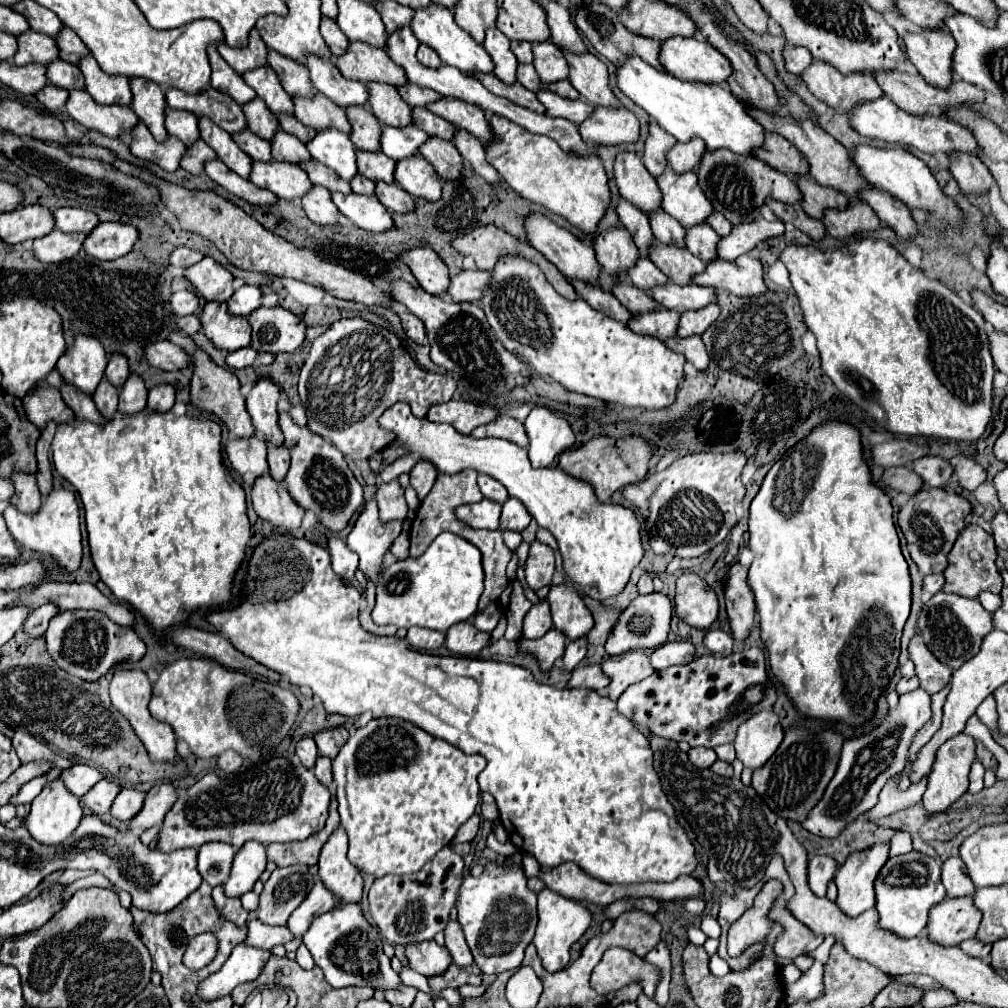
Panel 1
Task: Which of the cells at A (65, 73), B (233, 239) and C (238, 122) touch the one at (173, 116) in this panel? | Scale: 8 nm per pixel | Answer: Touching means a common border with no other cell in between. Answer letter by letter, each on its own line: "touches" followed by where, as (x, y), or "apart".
A: apart
B: apart
C: touches (184, 109)

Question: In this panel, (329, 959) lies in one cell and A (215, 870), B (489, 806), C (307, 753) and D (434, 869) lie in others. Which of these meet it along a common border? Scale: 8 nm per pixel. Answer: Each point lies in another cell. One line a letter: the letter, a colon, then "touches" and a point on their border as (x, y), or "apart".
A: apart
B: apart
C: apart
D: touches (379, 933)

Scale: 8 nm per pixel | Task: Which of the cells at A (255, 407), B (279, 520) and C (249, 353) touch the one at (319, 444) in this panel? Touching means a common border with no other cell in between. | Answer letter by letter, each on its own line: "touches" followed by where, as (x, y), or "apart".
A: touches (280, 427)
B: touches (293, 496)
C: apart

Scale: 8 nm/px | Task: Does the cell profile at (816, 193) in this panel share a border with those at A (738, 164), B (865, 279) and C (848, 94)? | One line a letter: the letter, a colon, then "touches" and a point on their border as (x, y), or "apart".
A: touches (798, 188)
B: apart
C: apart

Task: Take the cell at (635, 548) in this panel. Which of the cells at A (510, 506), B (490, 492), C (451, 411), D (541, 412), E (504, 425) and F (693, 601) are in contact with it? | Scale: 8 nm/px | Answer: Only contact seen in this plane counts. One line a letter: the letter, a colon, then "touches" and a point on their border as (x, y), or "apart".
A: touches (523, 505)
B: touches (497, 481)
C: touches (447, 423)
D: touches (532, 465)
E: touches (499, 438)
F: apart

